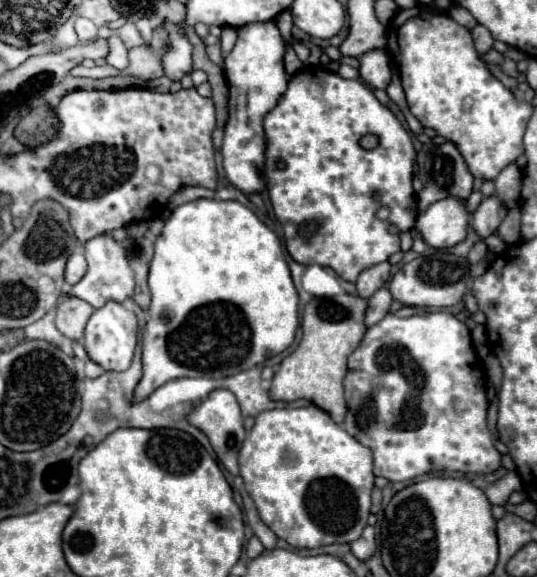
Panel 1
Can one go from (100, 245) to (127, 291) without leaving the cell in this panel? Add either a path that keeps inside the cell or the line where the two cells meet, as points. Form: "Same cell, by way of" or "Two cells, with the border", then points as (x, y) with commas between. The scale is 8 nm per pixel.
Same cell, by way of (109, 271), (125, 277)

